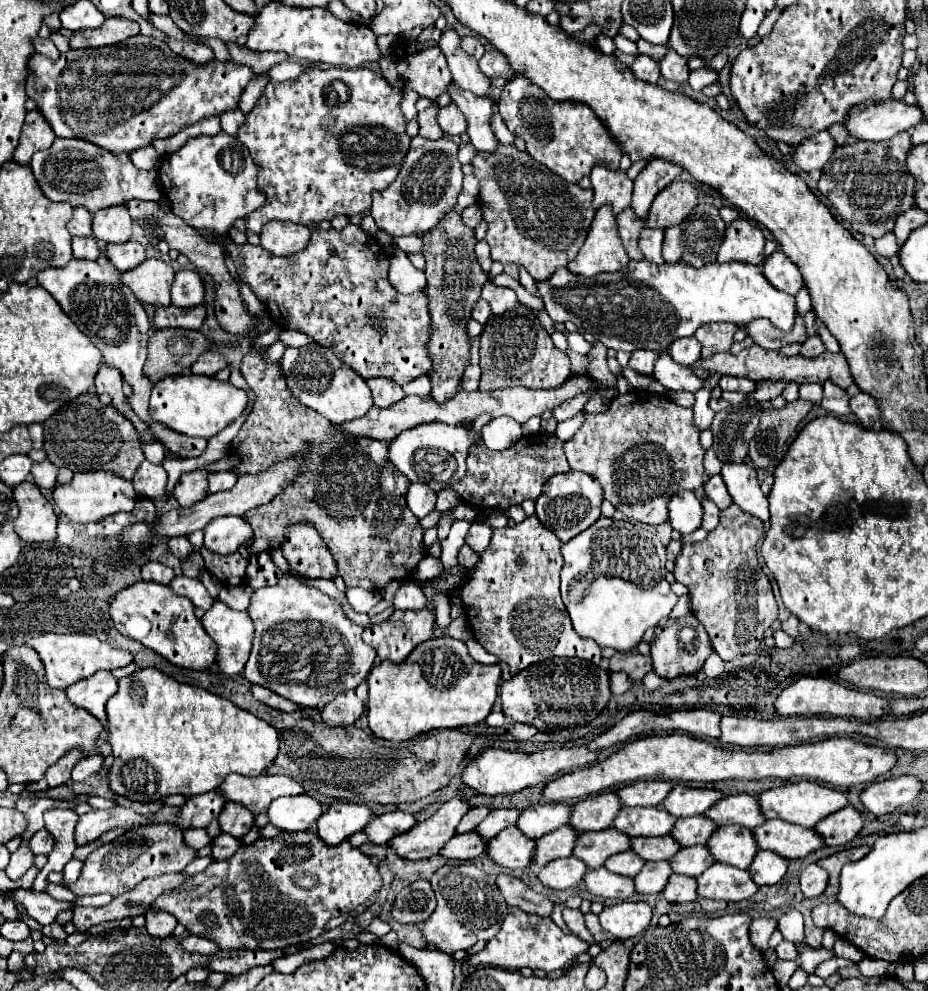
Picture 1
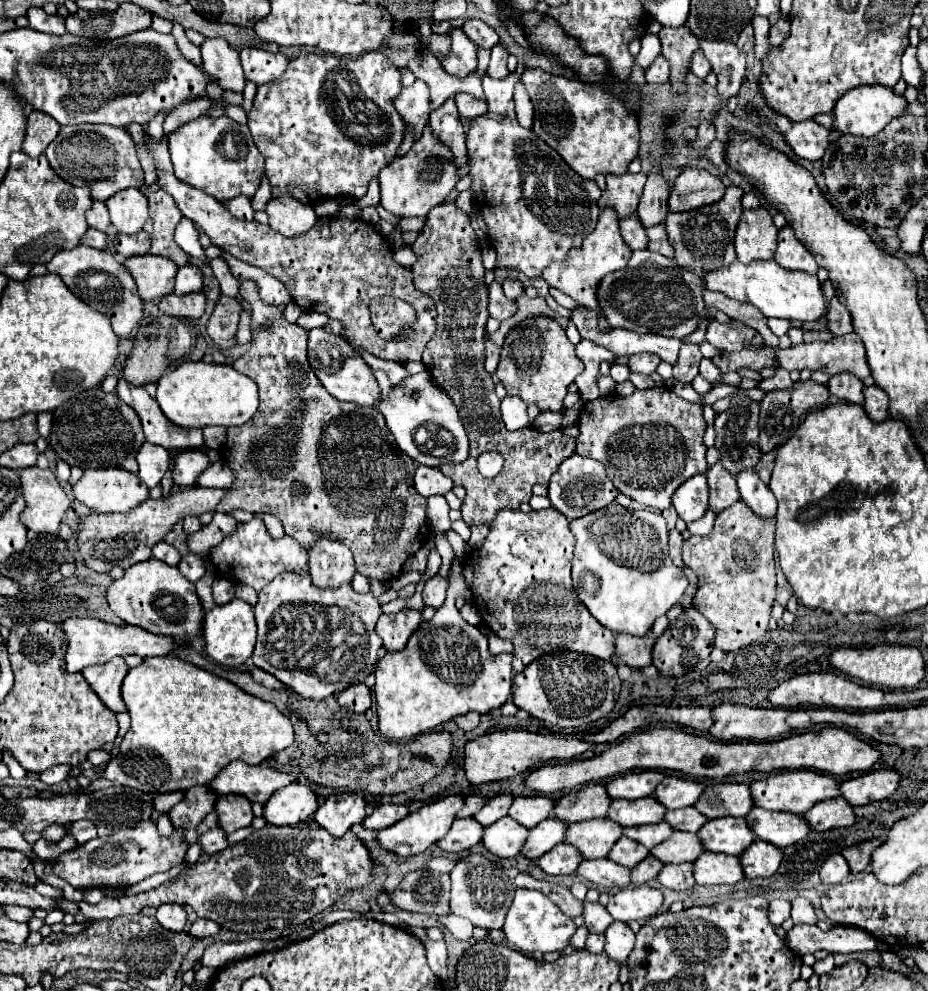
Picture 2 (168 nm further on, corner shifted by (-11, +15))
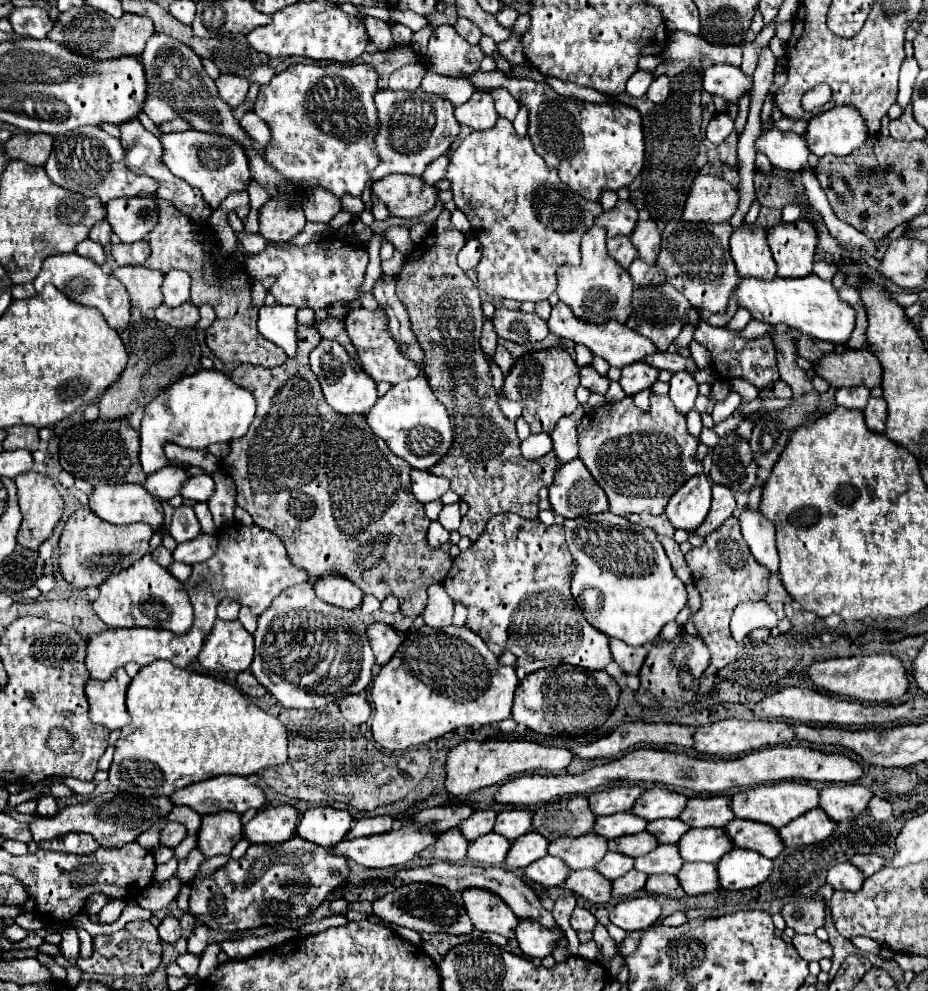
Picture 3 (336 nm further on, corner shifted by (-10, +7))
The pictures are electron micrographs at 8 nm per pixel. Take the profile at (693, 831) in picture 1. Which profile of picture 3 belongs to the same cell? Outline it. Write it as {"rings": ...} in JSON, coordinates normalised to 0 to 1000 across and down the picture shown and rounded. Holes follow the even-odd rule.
{"rings":[[[714,825],[714,827],[704,827],[704,829],[699,829],[697,840],[706,842],[712,852],[732,852],[732,848],[740,842],[742,836],[745,836],[745,834],[738,831],[738,829],[732,827],[732,825],[727,825],[727,827]]]}

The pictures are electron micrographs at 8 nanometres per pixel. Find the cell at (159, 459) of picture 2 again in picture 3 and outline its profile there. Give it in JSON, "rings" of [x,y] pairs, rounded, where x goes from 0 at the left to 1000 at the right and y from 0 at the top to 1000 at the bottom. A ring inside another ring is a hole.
{"rings":[[[212,373],[206,379],[197,379],[163,404],[156,412],[150,442],[152,442],[152,470],[161,480],[181,468],[181,463],[173,457],[178,446],[189,446],[193,450],[223,452],[232,446],[247,446],[264,440],[268,428],[275,420],[275,400],[264,392],[255,390],[245,377],[234,373]]]}

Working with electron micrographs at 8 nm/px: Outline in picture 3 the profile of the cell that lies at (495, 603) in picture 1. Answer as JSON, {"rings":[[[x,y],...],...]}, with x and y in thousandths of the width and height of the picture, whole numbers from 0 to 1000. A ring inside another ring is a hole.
{"rings":[[[533,519],[533,521],[527,525],[527,529],[525,529],[520,541],[518,541],[514,547],[510,547],[510,551],[508,551],[503,557],[497,557],[497,561],[488,565],[488,571],[486,571],[486,575],[484,575],[484,579],[482,579],[480,587],[477,587],[477,591],[482,593],[482,599],[484,599],[490,607],[497,605],[497,607],[503,612],[505,622],[503,622],[501,632],[508,634],[510,638],[514,638],[514,640],[520,644],[520,648],[527,652],[527,656],[529,656],[531,660],[538,662],[544,654],[551,656],[551,658],[557,662],[555,672],[557,672],[557,674],[564,674],[568,680],[572,680],[572,678],[577,678],[577,676],[583,676],[583,674],[589,674],[589,672],[602,672],[602,670],[617,670],[617,672],[626,672],[626,674],[633,674],[633,676],[650,676],[650,674],[661,666],[658,656],[656,656],[656,642],[652,642],[650,638],[641,636],[641,634],[630,626],[630,622],[626,620],[624,612],[622,612],[622,616],[620,616],[620,603],[617,603],[617,599],[614,597],[616,577],[617,565],[615,559],[613,559],[613,555],[611,555],[611,549],[609,549],[609,535],[607,535],[607,531],[602,531],[602,529],[587,531],[587,529],[581,527],[581,525],[566,525],[566,523],[557,521],[557,519]]]}

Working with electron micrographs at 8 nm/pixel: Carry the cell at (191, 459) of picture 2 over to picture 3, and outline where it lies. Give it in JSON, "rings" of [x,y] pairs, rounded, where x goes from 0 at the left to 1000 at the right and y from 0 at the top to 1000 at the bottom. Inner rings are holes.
{"rings":[[[182,468],[182,470],[173,472],[171,476],[158,480],[154,490],[163,501],[167,501],[171,505],[182,505],[193,498],[193,494],[197,492],[197,488],[202,484],[204,484],[204,478],[197,470]]]}

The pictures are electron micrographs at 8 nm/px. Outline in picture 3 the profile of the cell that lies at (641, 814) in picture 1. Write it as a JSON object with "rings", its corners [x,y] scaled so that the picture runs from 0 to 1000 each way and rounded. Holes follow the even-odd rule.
{"rings":[[[665,819],[658,823],[645,823],[641,827],[641,842],[650,842],[654,848],[676,844],[676,842],[689,842],[697,836],[697,827],[682,821],[682,819]]]}

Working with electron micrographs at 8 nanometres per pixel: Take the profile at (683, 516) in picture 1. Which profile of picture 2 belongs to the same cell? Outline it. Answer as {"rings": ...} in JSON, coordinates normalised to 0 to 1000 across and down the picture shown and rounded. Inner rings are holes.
{"rings":[[[750,478],[739,484],[724,501],[724,509],[731,521],[741,529],[756,523],[763,515],[763,486],[761,478]]]}

